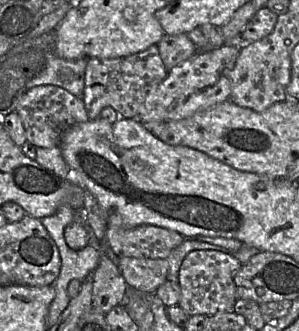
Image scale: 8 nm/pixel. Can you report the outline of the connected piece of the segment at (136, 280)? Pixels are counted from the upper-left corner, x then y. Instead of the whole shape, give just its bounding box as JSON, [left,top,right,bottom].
[118,258,169,293]

